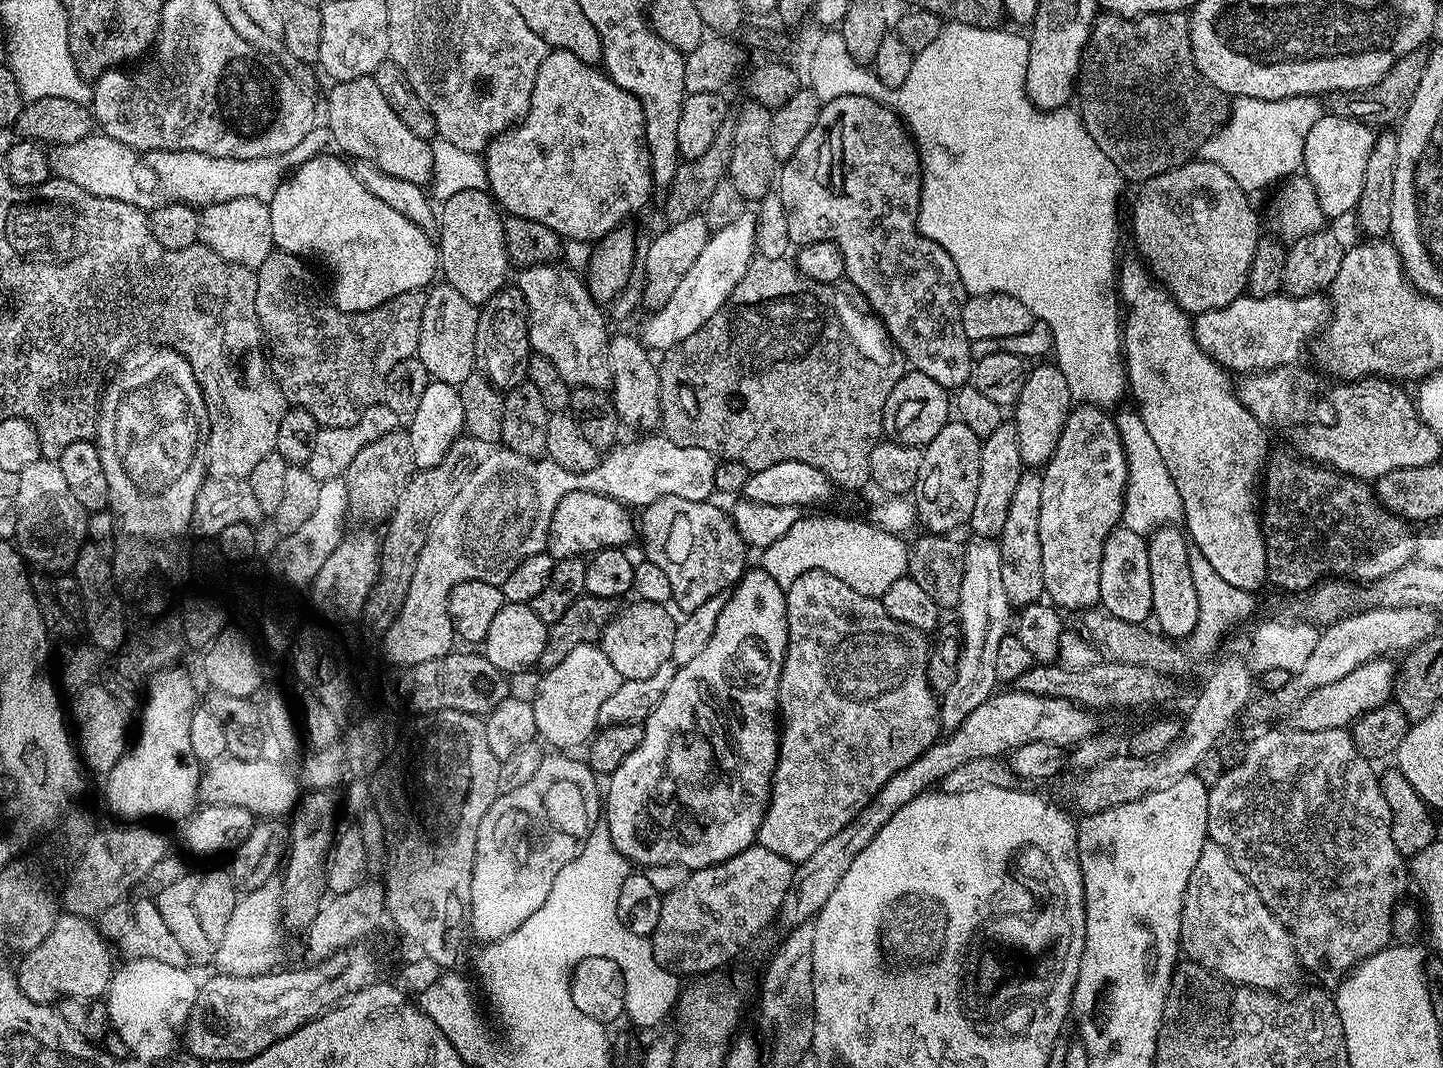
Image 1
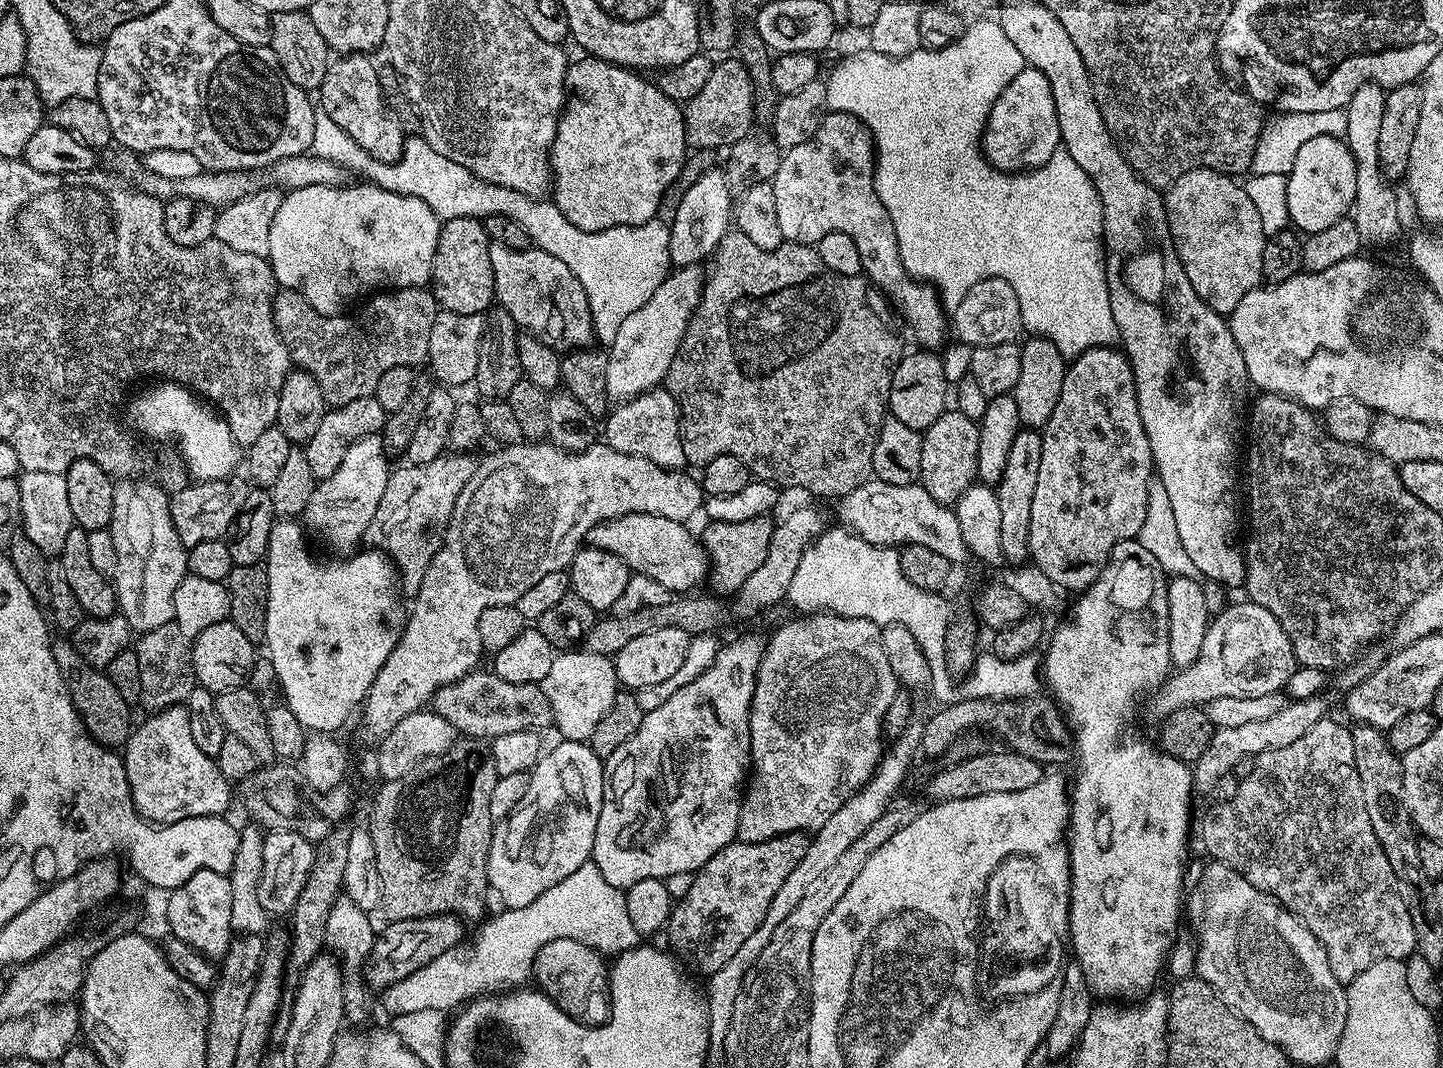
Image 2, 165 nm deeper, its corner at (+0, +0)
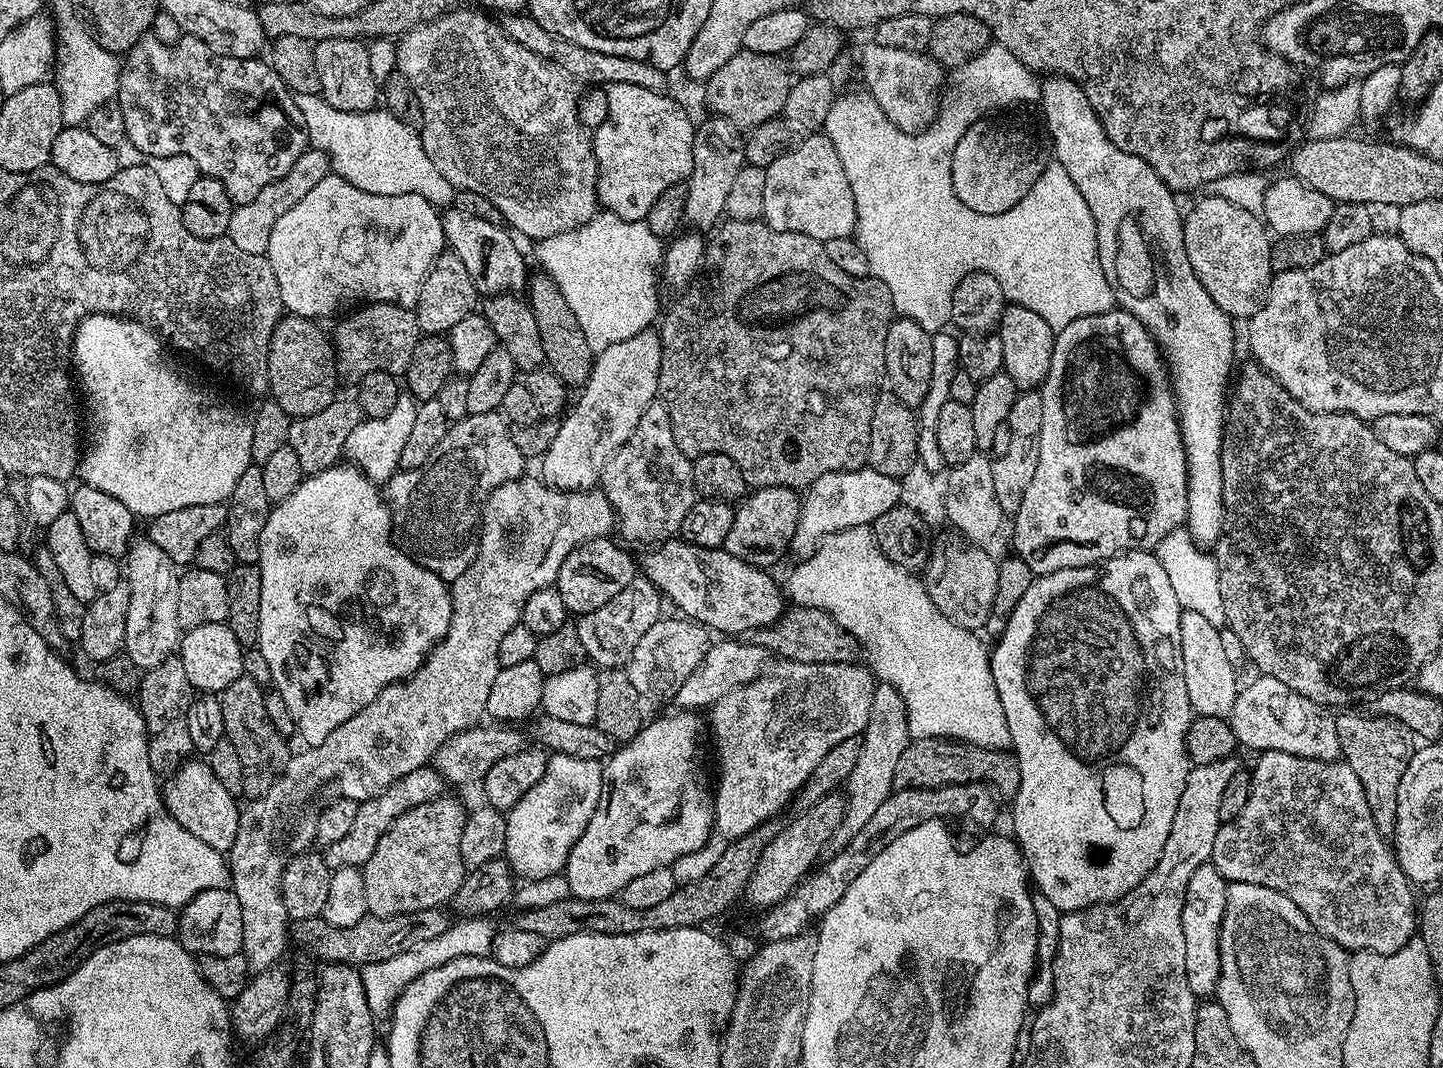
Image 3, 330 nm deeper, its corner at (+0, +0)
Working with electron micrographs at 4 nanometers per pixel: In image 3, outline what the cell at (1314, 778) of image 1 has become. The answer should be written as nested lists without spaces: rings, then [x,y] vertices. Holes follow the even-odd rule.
[[[1261,752],[1259,753],[1256,768],[1251,769],[1252,789],[1250,790],[1250,802],[1242,809],[1242,814],[1230,822],[1220,825],[1218,834],[1214,838],[1214,850],[1210,863],[1223,874],[1225,880],[1237,884],[1238,882],[1250,882],[1258,886],[1266,886],[1286,894],[1302,914],[1315,926],[1321,936],[1332,940],[1338,946],[1342,946],[1349,953],[1377,952],[1378,954],[1394,954],[1407,949],[1408,939],[1414,936],[1418,928],[1418,904],[1412,901],[1413,885],[1410,883],[1406,873],[1400,869],[1396,860],[1395,851],[1386,845],[1385,837],[1381,836],[1378,826],[1374,826],[1374,818],[1370,818],[1370,806],[1366,806],[1366,794],[1362,790],[1362,782],[1350,770],[1350,766],[1343,762],[1334,760],[1311,760],[1285,752]]]

